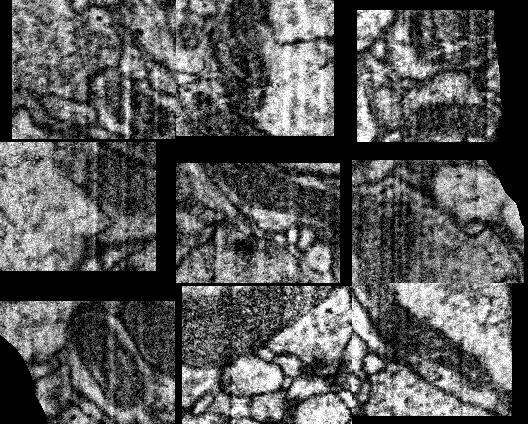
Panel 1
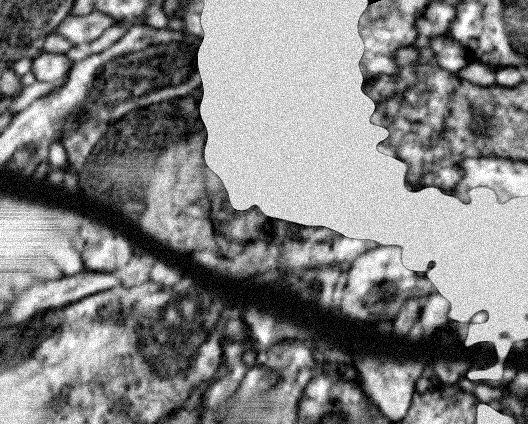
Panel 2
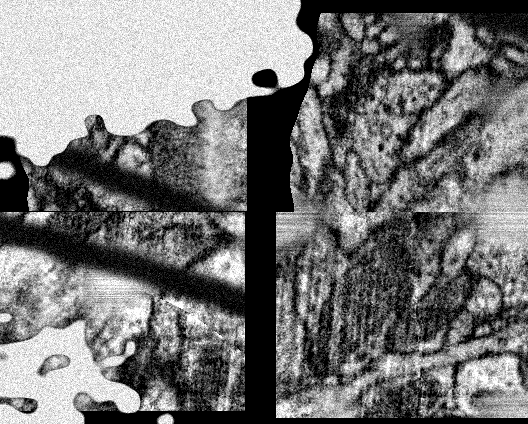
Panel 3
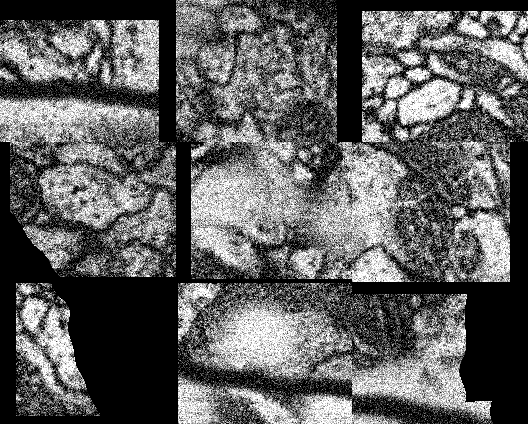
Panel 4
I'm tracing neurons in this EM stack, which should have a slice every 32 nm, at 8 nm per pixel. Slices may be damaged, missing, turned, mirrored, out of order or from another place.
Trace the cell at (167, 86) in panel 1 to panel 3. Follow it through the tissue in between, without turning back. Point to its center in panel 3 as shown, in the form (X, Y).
(461, 327)

